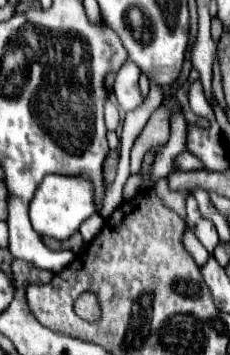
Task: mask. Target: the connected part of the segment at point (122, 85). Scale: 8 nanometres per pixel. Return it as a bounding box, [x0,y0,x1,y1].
[112,61,142,111]

